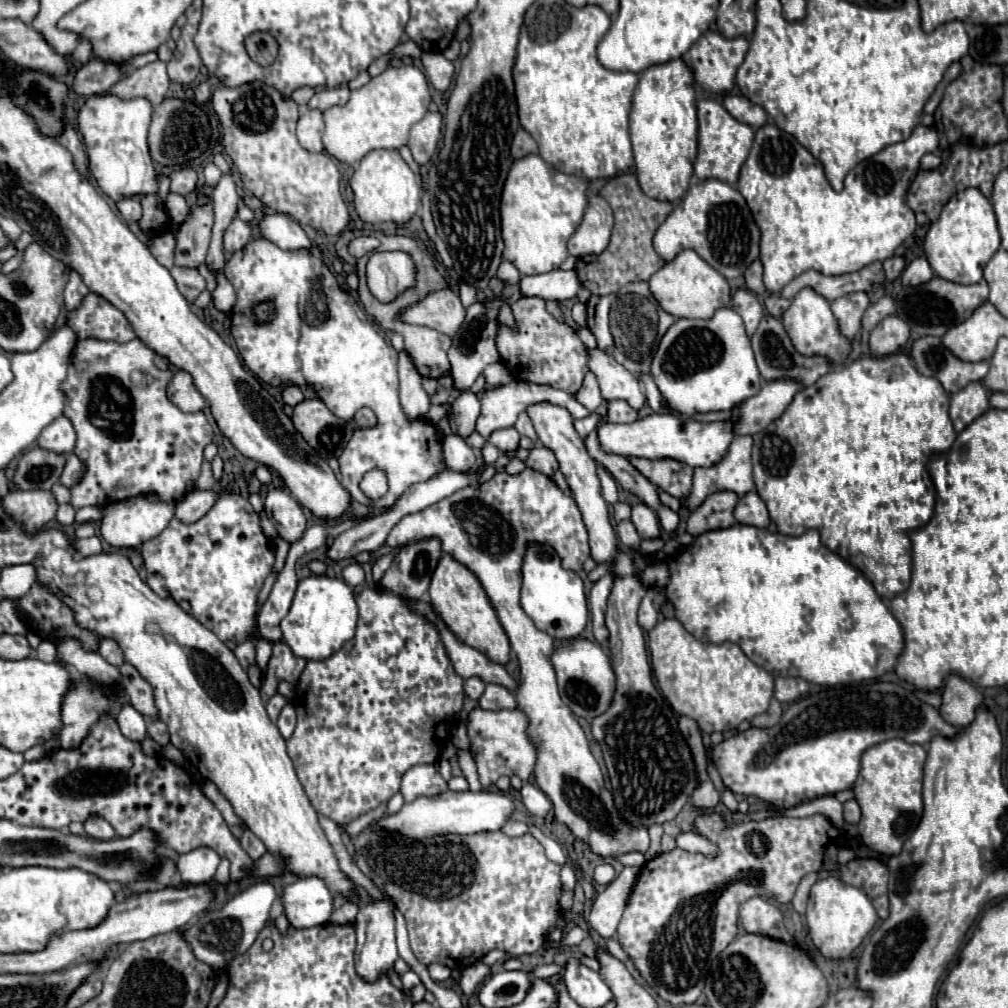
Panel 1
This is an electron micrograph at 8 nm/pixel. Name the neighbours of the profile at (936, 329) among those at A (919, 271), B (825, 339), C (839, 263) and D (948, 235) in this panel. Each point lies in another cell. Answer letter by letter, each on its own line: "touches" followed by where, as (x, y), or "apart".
A: touches (919, 283)
B: apart
C: apart
D: touches (955, 281)

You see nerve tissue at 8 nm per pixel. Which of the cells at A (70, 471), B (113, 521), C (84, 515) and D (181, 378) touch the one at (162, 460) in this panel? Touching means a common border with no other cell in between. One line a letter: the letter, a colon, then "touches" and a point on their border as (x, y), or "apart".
A: touches (83, 468)
B: touches (139, 495)
C: touches (90, 505)
D: touches (173, 403)

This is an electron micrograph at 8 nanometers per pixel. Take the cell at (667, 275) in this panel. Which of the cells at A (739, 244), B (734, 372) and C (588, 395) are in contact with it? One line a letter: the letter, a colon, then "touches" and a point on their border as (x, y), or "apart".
A: touches (702, 259)
B: touches (703, 318)
C: apart

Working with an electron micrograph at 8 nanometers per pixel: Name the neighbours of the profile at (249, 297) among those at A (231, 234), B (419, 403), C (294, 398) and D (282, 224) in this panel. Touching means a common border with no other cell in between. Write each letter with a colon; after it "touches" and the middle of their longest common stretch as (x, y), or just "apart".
A: touches (239, 249)
B: touches (399, 395)
C: touches (292, 384)
D: touches (282, 248)

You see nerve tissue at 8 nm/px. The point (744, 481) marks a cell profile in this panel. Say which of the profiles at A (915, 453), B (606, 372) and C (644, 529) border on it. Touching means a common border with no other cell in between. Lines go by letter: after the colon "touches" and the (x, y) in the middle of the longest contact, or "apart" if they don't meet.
A: touches (752, 464)
B: apart
C: apart

